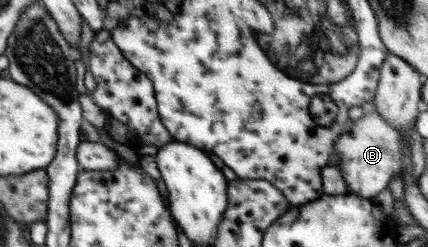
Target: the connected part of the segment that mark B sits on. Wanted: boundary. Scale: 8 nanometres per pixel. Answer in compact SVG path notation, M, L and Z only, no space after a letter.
M373 101L363 103L365 116L351 124L351 131L339 136L335 142L335 153L339 159L339 169L345 183L346 194L375 200L379 192L390 187L393 177L401 177L404 167L403 138L397 128L393 128L381 113L377 112Z

